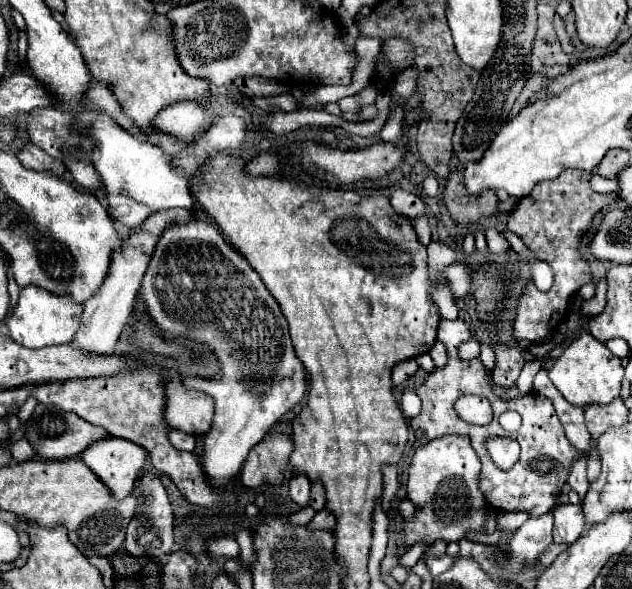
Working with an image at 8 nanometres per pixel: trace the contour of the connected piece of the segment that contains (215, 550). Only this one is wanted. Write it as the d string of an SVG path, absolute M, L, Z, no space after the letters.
M219 536L213 542L209 542L209 552L211 556L227 556L227 558L237 558L239 556L239 544L231 538Z

